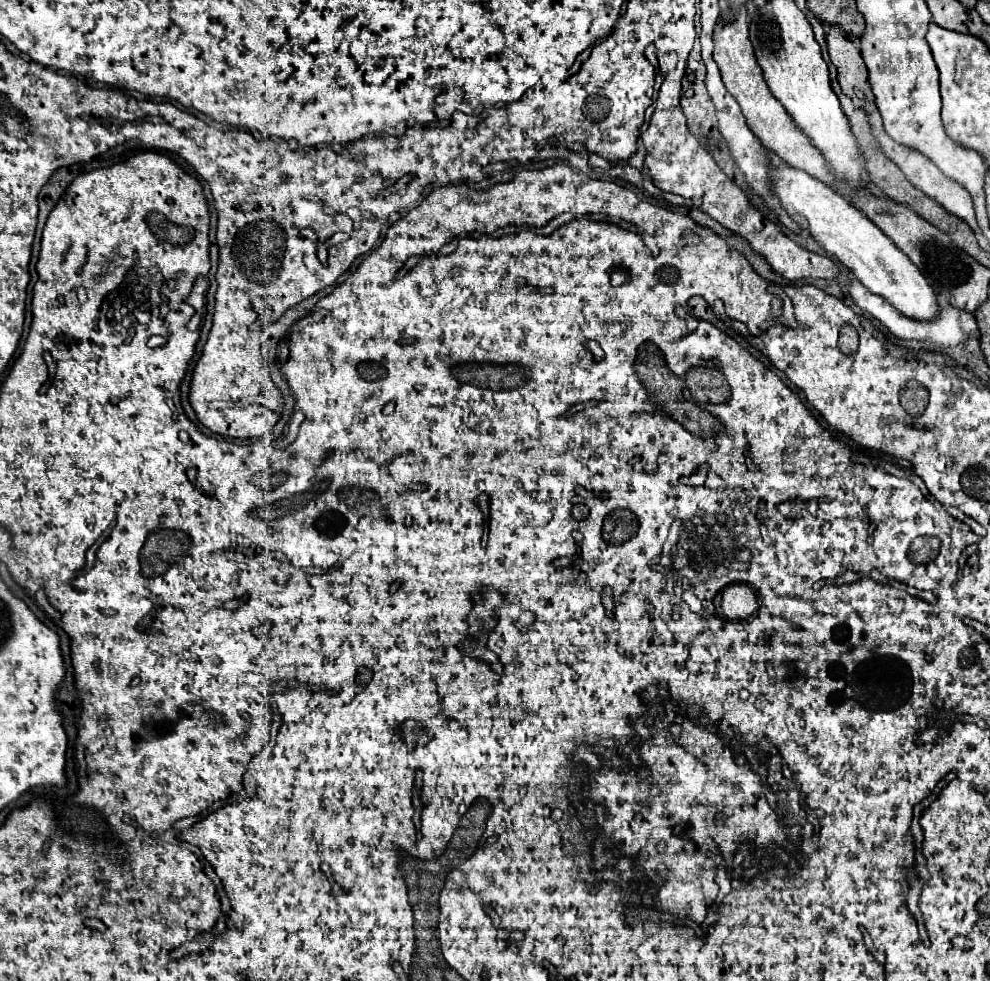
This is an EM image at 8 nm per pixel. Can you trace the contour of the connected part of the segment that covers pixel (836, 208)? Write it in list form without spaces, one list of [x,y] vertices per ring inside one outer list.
[[[779,165],[771,169],[773,189],[781,199],[783,209],[803,227],[809,229],[813,239],[841,261],[871,293],[885,297],[897,311],[917,321],[933,321],[939,305],[935,293],[927,285],[921,271],[909,261],[909,257],[895,247],[895,243],[857,207],[853,207],[845,197],[831,191],[815,177],[793,169],[789,165]]]

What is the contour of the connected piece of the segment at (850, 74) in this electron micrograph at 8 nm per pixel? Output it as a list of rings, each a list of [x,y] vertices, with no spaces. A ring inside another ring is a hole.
[[[833,25],[827,33],[827,47],[831,63],[837,67],[837,79],[843,93],[853,101],[853,105],[865,109],[869,103],[873,103],[873,95],[857,45],[851,43],[847,35]]]

